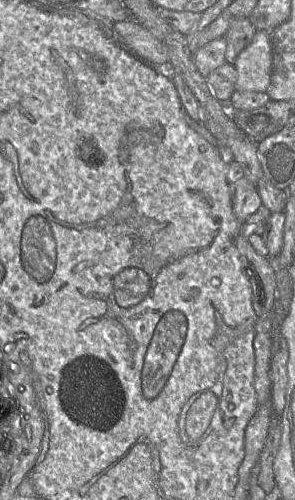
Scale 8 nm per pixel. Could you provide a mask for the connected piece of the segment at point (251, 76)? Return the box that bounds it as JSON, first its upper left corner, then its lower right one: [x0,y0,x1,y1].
[234,30,273,92]

